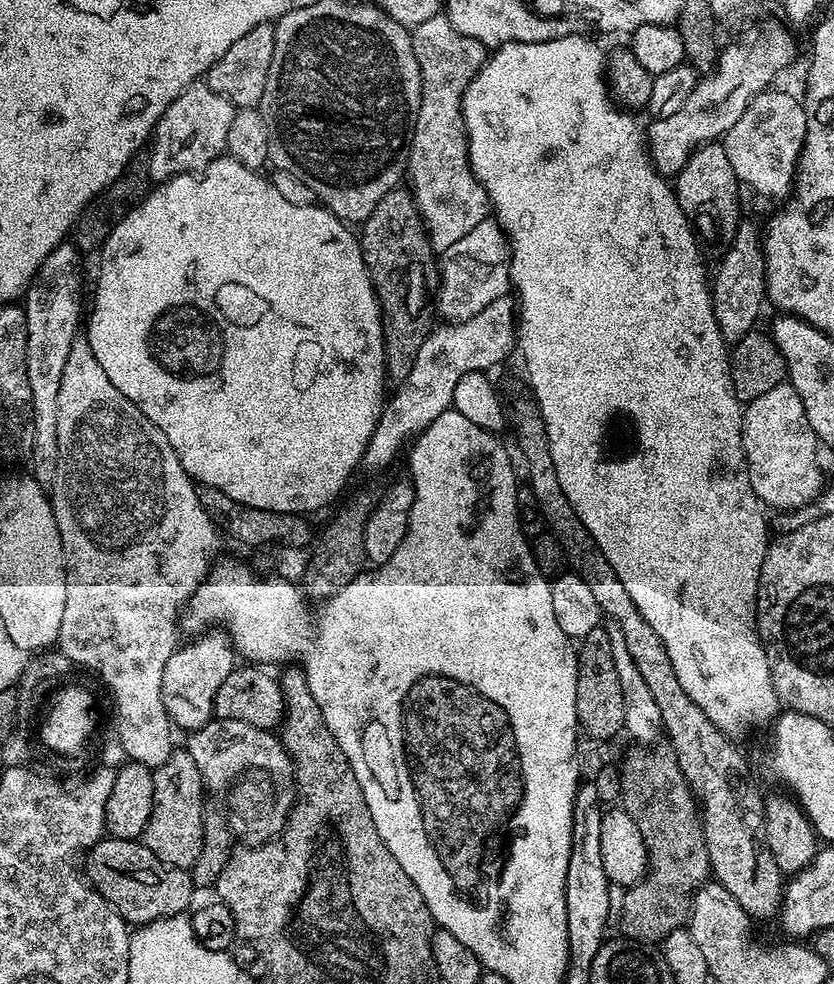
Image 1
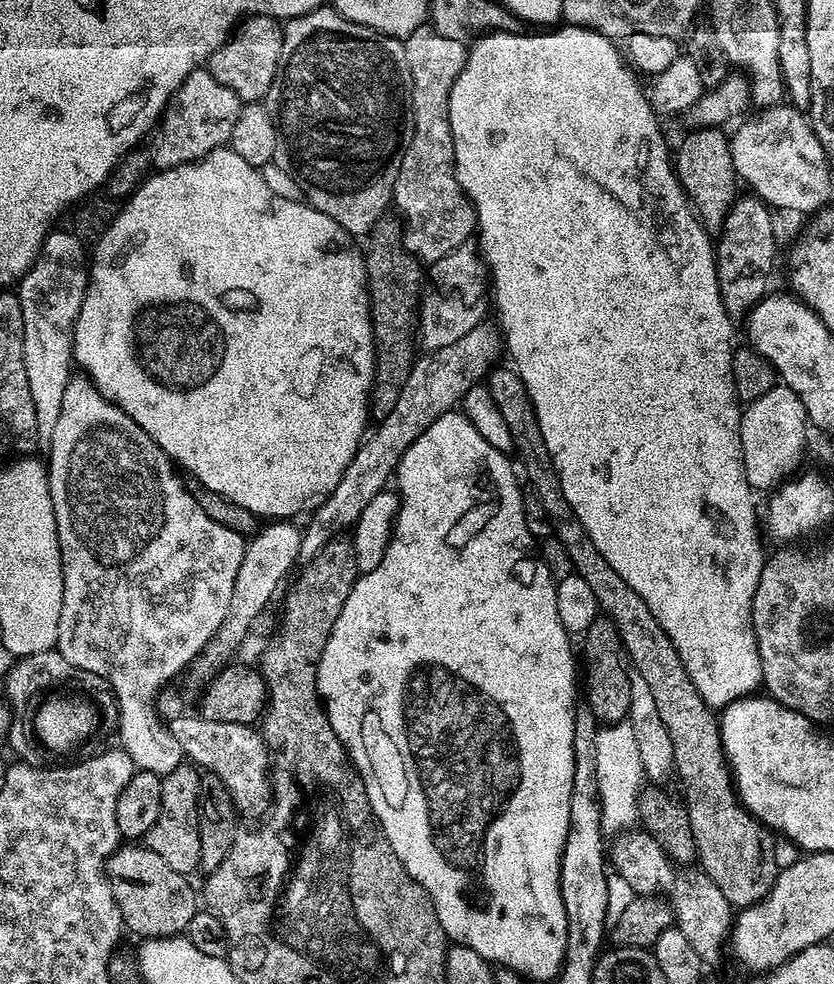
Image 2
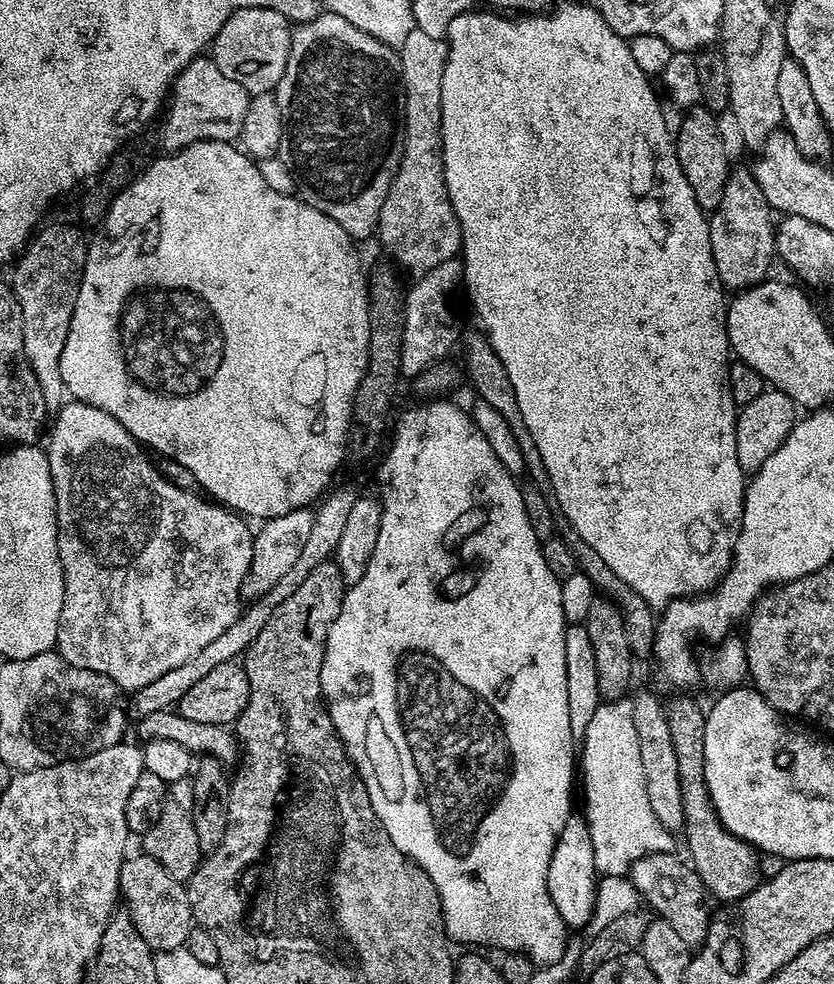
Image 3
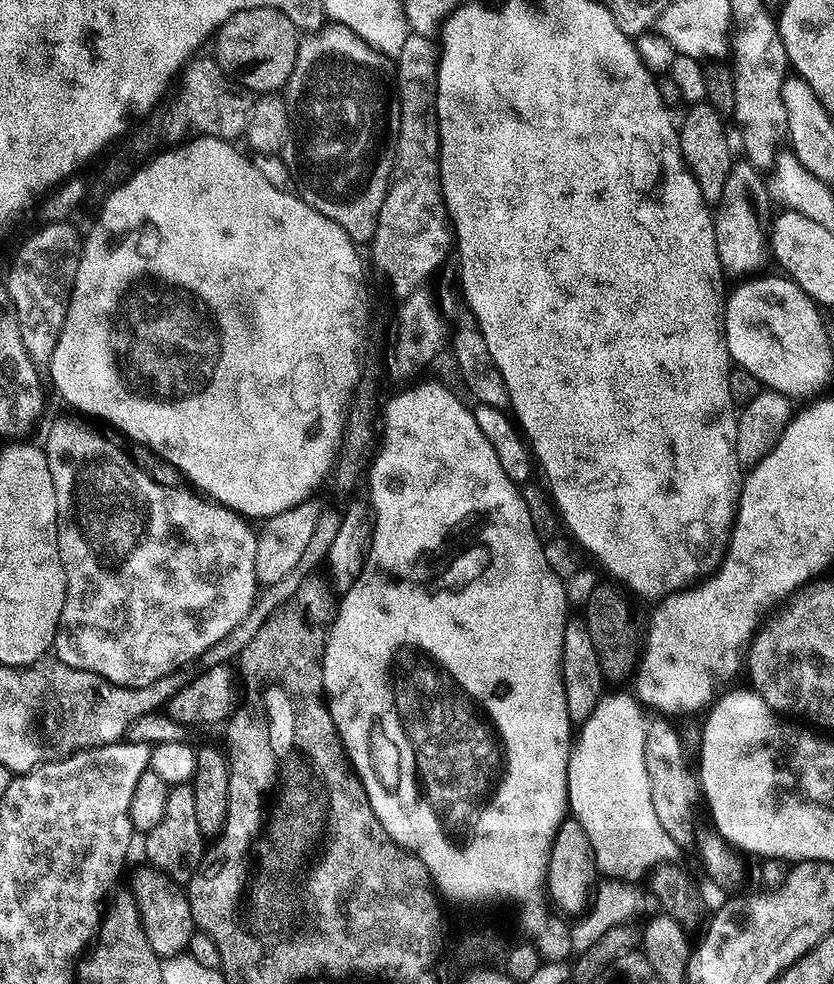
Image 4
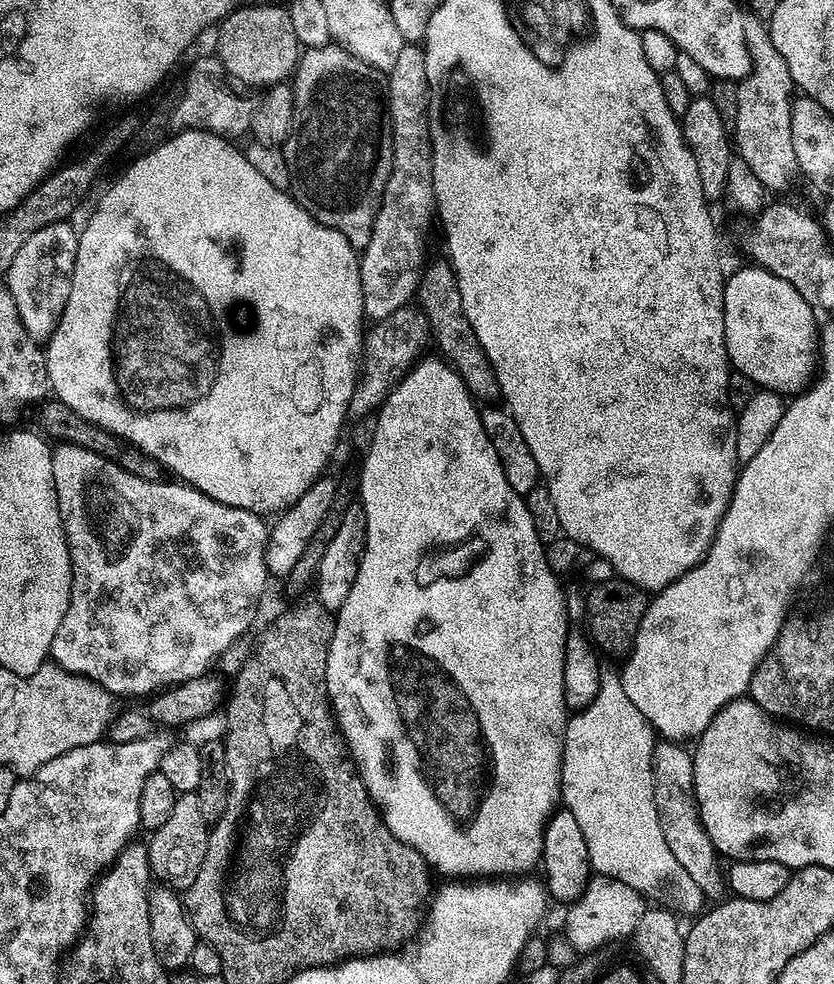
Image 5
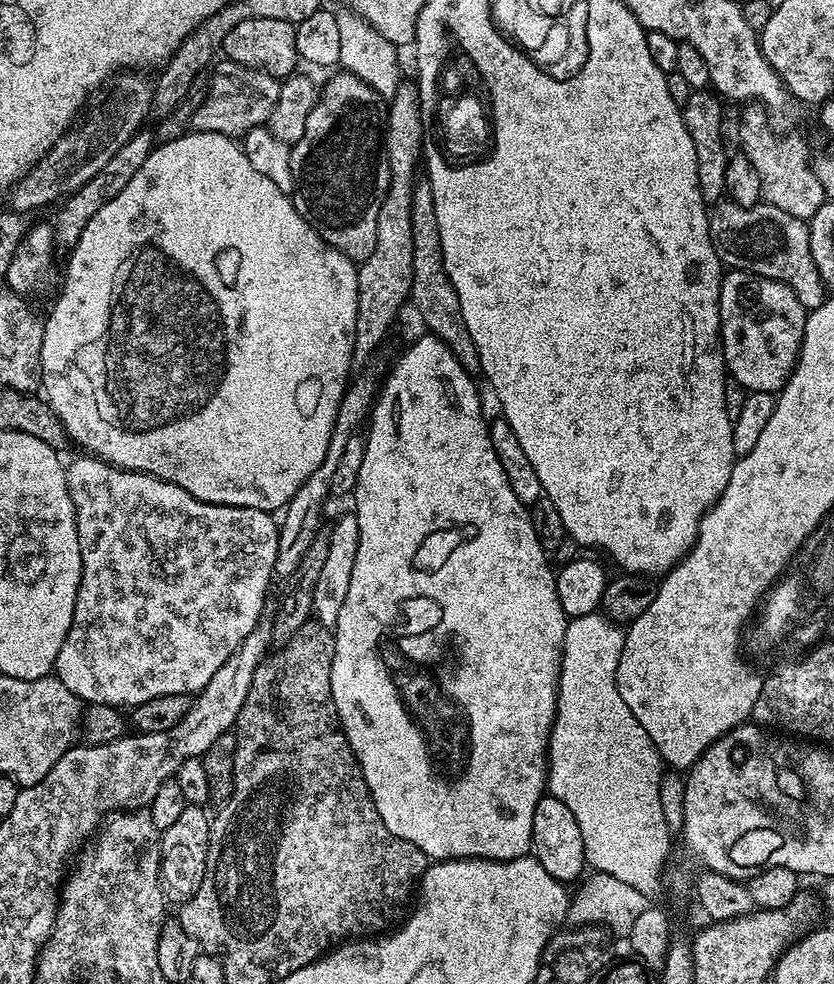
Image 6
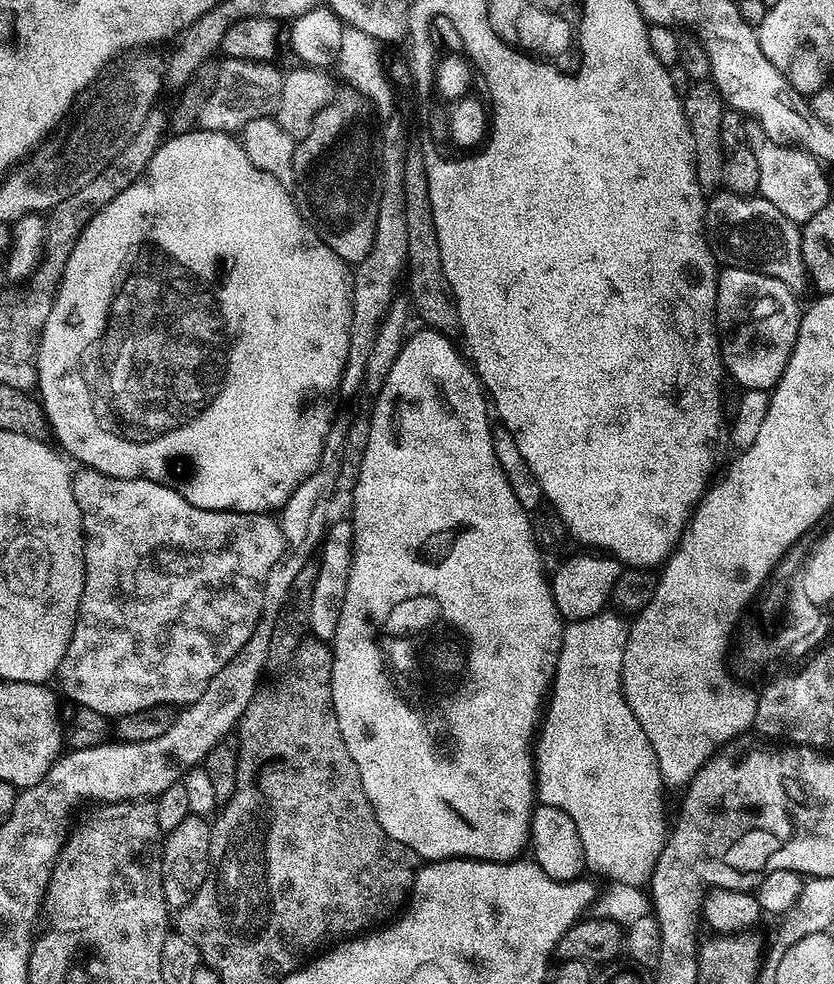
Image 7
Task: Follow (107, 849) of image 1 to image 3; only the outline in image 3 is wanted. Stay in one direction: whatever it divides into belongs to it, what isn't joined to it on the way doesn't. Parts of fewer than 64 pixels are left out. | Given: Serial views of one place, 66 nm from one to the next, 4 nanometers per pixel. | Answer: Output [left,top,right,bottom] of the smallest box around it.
[120,854,194,953]

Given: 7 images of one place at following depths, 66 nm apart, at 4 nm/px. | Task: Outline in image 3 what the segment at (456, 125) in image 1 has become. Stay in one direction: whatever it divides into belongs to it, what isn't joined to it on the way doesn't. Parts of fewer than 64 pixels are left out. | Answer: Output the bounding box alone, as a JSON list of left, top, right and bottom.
[378,28,462,274]

